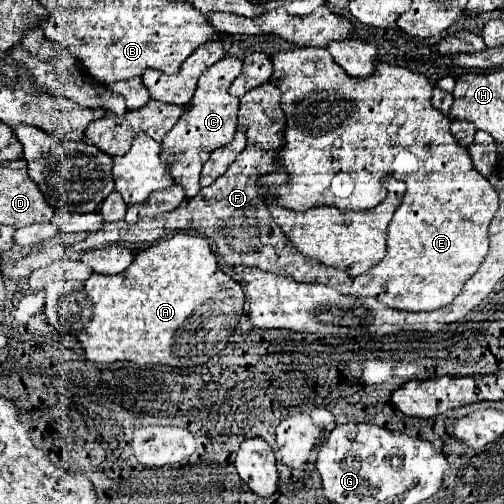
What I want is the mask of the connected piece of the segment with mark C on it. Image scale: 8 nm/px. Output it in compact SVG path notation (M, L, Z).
M223 57L219 63L215 63L211 69L203 71L199 77L195 95L191 99L191 107L181 115L179 123L163 137L161 143L161 157L163 159L173 159L177 157L179 161L171 167L173 179L183 185L185 197L193 199L201 185L199 185L199 173L203 163L211 157L211 153L227 143L233 141L235 131L237 131L237 109L239 109L239 99L229 95L229 85L241 71L241 59L237 57Z

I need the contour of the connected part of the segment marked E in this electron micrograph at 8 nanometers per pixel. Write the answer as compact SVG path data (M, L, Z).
M299 47L299 49L291 49L291 51L279 51L279 53L271 55L271 61L273 61L273 75L271 75L269 83L279 87L281 95L283 95L283 113L287 117L287 127L285 127L287 143L279 151L279 161L285 167L289 179L285 185L281 185L277 189L277 193L275 193L277 203L281 207L291 209L291 211L307 211L311 207L321 207L321 205L337 207L339 211L361 211L361 209L377 207L383 201L383 175L391 175L395 179L403 181L407 185L407 191L405 191L403 201L397 207L393 221L389 225L389 231L387 231L387 255L371 271L355 277L355 281L351 285L351 295L353 297L375 297L377 301L381 301L393 309L401 309L401 311L435 311L435 309L449 305L461 293L463 283L479 269L481 261L487 255L487 249L489 249L487 227L499 207L499 197L497 197L497 191L491 187L491 183L473 167L467 147L459 147L455 143L455 139L449 131L451 121L447 117L439 115L439 111L435 111L435 107L431 105L433 85L429 83L429 79L423 77L421 73L411 71L411 69L395 67L395 65L387 65L387 63L377 63L377 69L369 79L349 79L347 73L331 59L331 53L327 49L315 49L315 47Z

